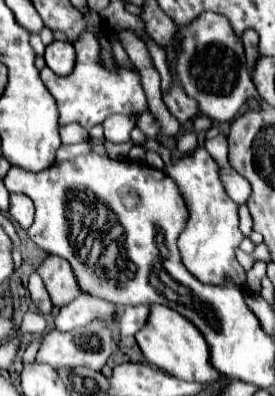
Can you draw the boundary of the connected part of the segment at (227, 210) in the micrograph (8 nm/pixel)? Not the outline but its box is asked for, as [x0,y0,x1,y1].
[166,147,250,295]

